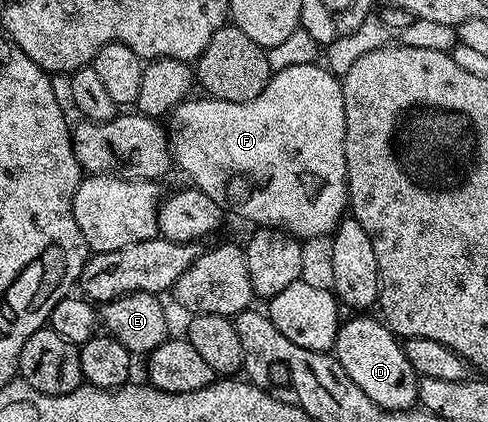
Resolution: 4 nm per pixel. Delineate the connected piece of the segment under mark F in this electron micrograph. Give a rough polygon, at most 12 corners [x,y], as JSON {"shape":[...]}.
{"shape":[[341,80],[167,117],[192,187],[302,242],[347,212]]}

